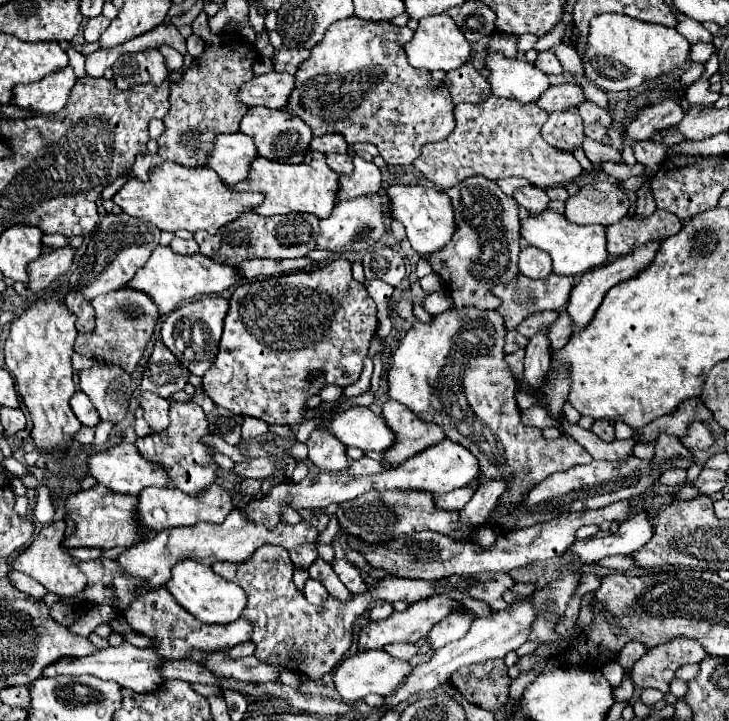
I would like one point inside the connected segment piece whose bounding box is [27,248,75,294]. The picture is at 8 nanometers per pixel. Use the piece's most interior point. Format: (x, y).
(45, 270)

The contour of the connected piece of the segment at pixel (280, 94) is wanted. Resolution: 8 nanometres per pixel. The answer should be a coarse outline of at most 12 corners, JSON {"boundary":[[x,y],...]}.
{"boundary":[[269,72],[245,82],[237,98],[285,108],[293,76]]}

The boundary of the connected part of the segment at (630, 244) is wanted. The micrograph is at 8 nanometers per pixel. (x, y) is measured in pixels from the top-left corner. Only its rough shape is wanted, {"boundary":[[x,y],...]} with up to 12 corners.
{"boundary":[[665,210],[631,212],[605,228],[609,256],[677,234],[681,220]]}

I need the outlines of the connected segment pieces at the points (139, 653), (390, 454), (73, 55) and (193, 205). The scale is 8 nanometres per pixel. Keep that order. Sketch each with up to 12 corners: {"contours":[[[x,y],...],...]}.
{"contours":[[[121,644],[59,658],[43,676],[91,674],[137,694],[163,682],[153,648]],[[385,402],[385,424],[395,442],[385,466],[445,440],[439,426],[423,424],[399,402]],[[75,48],[67,50],[75,76],[85,76],[85,56]],[[163,162],[113,196],[159,230],[215,234],[263,194]]]}

